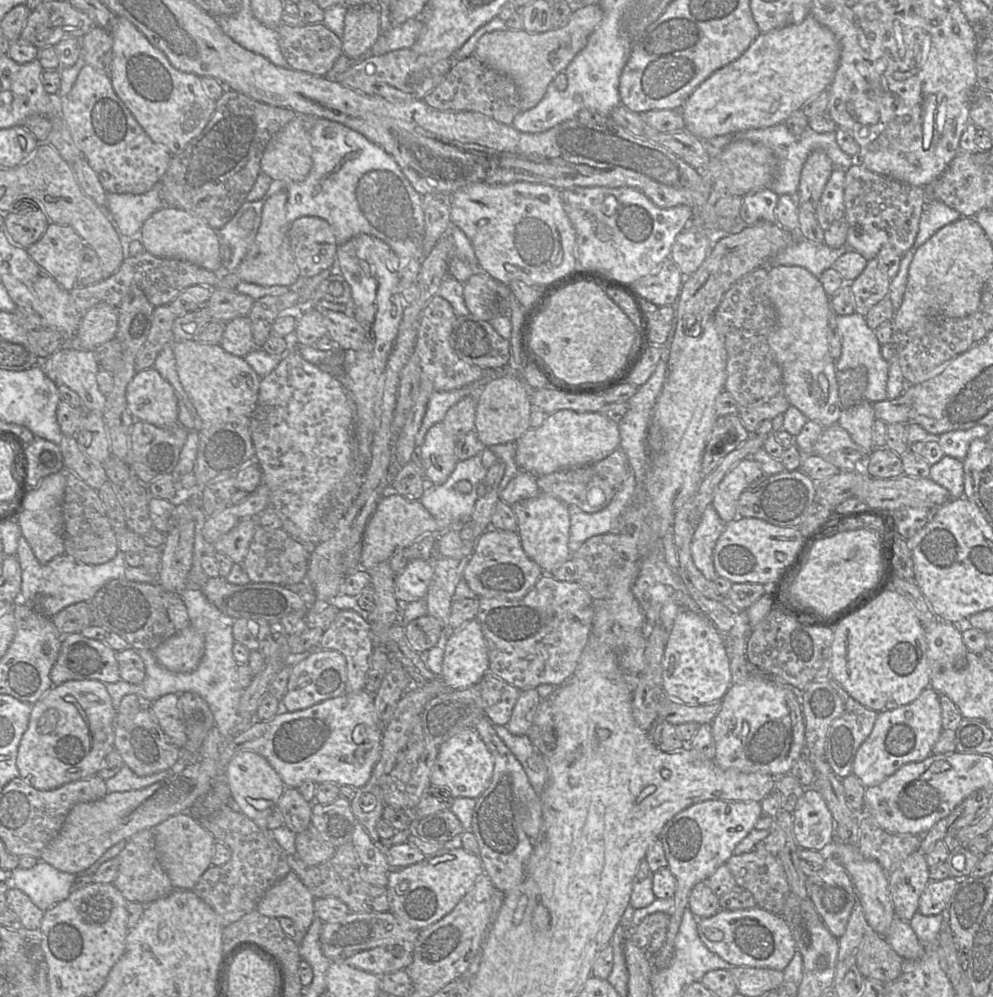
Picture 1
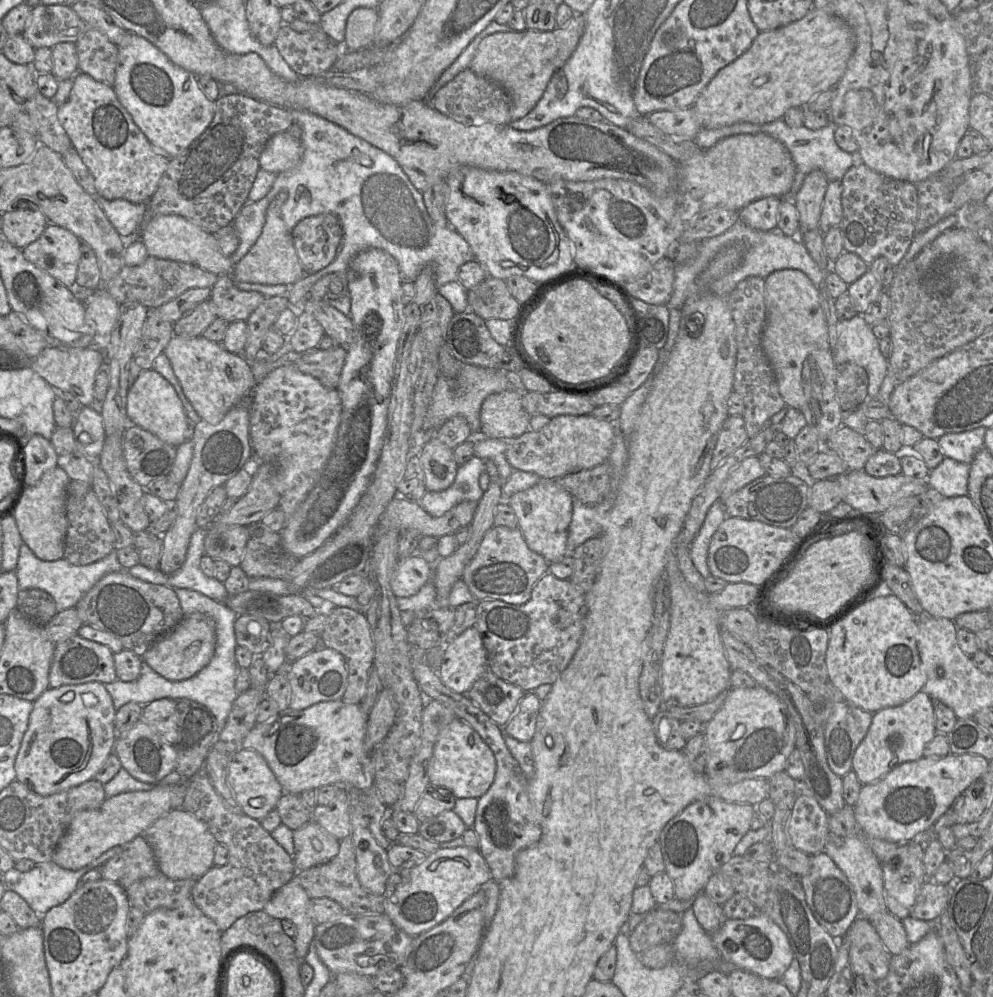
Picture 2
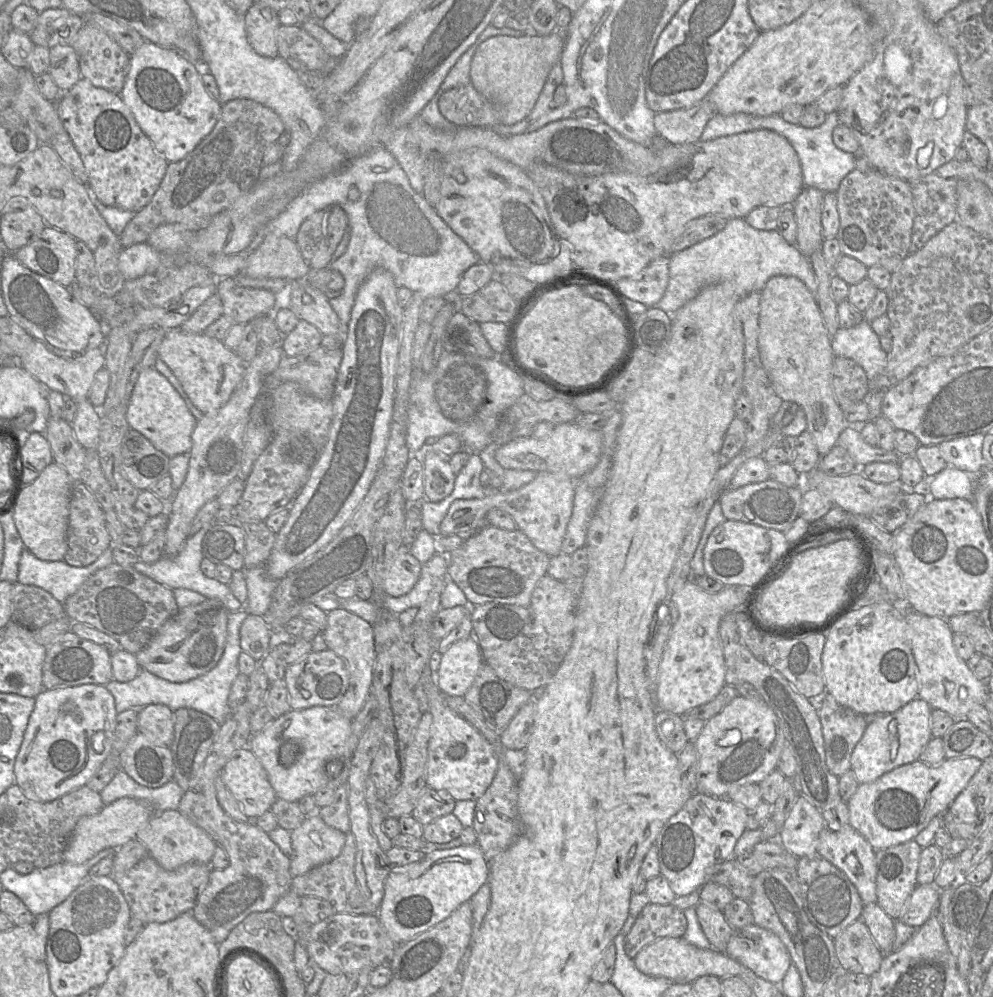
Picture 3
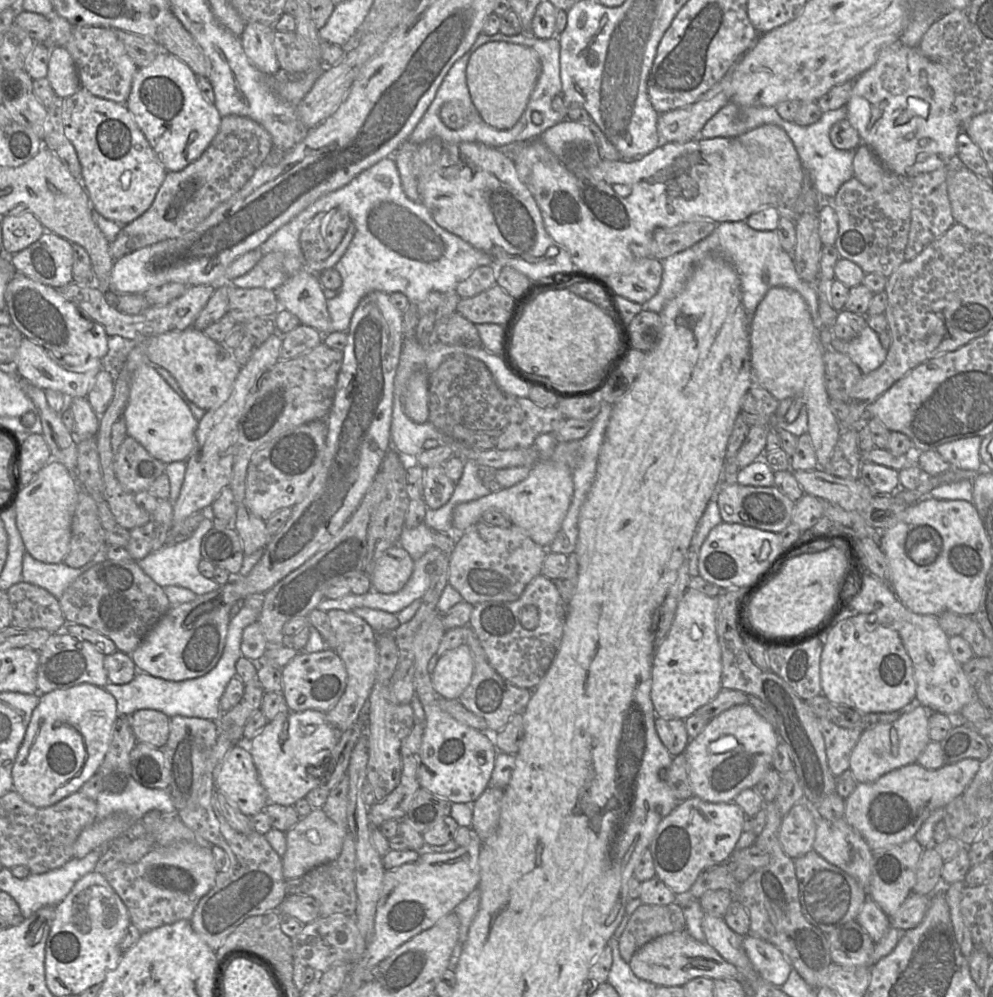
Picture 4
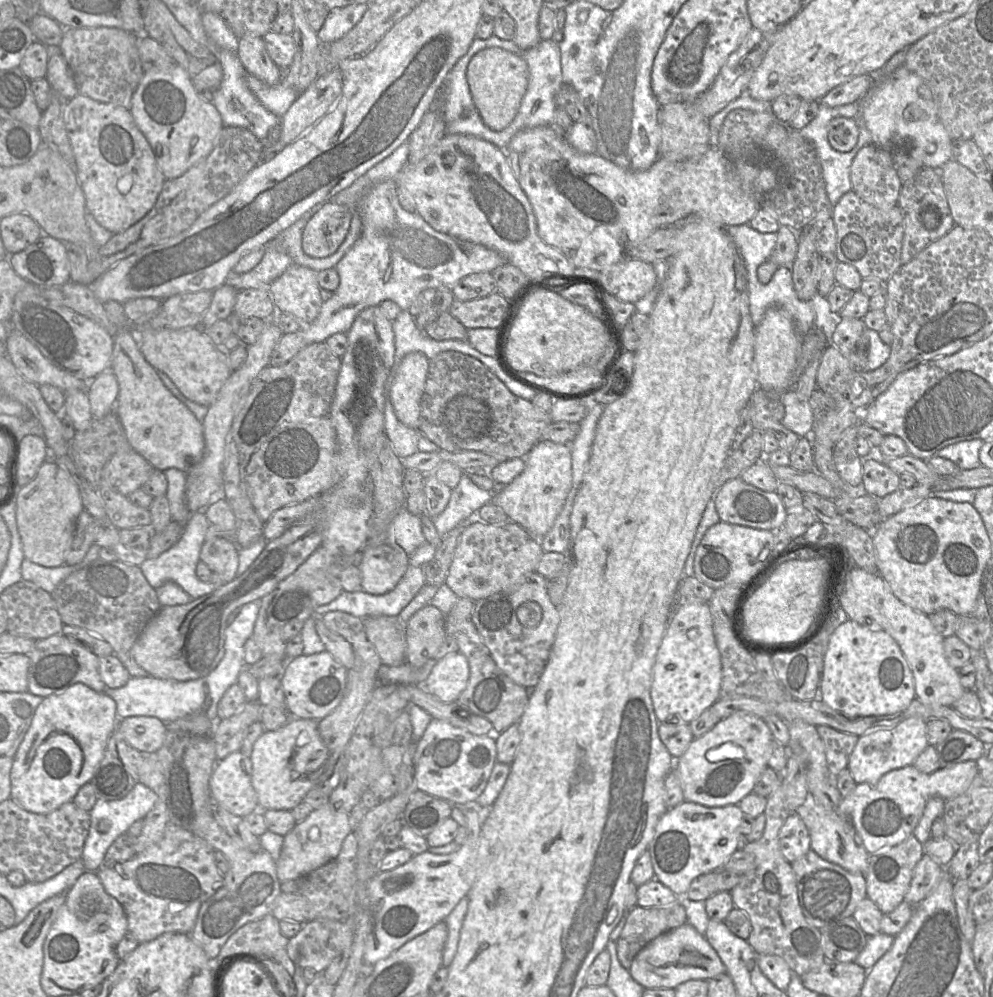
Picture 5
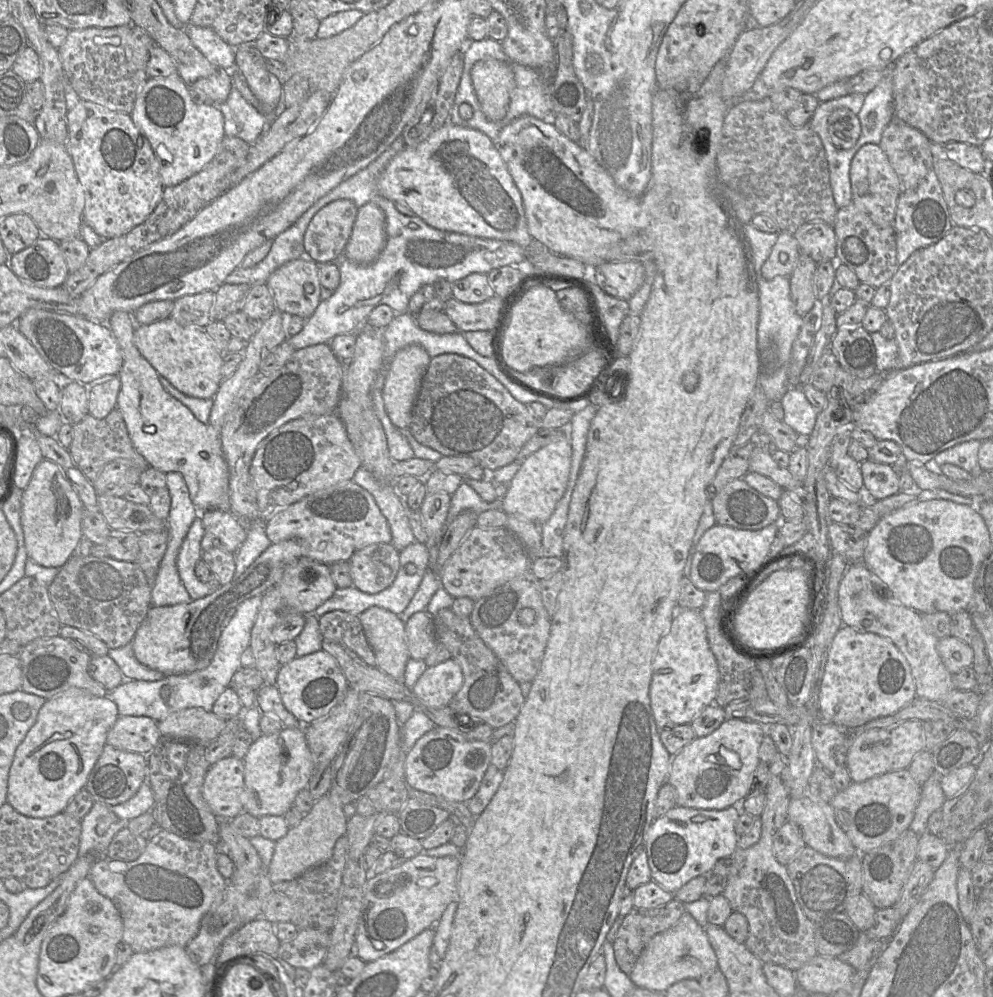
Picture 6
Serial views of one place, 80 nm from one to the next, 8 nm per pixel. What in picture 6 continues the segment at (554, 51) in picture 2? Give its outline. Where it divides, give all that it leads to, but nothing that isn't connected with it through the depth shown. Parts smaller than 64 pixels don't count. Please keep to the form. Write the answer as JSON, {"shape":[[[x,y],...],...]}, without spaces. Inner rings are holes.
{"shape":[[[494,58],[479,60],[471,69],[471,80],[486,118],[491,122],[501,121],[515,87],[513,64]]]}

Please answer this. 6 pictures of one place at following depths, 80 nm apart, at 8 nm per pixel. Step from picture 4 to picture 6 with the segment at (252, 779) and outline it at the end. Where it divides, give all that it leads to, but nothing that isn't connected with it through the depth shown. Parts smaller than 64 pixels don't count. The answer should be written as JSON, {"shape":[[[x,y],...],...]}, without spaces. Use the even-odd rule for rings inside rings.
{"shape":[[[233,755],[211,765],[202,794],[207,805],[220,820],[231,820],[244,811],[244,763]]]}

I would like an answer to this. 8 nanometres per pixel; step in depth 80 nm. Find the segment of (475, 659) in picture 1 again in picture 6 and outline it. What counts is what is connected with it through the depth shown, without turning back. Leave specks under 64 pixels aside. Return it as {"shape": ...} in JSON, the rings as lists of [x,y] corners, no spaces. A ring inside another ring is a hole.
{"shape":[[[451,658],[428,667],[412,688],[412,692],[423,705],[440,709],[448,706],[462,684],[461,667]]]}

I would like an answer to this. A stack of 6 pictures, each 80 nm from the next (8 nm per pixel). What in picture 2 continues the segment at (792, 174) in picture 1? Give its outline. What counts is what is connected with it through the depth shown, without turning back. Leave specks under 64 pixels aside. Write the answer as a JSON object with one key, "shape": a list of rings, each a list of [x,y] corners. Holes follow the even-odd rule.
{"shape":[[[783,118],[775,120],[766,124],[752,124],[748,122],[735,123],[729,126],[709,129],[701,128],[696,135],[694,141],[700,149],[709,149],[720,140],[738,134],[757,134],[765,133],[778,141],[780,141],[790,152],[793,162],[795,164],[796,172],[792,188],[786,196],[788,199],[795,197],[797,191],[800,189],[805,176],[815,169],[819,169],[825,173],[829,181],[842,180],[845,173],[856,162],[860,162],[857,153],[849,153],[842,150],[836,143],[834,133],[837,125],[831,121],[827,126],[811,130],[804,126],[798,128],[789,127]]]}

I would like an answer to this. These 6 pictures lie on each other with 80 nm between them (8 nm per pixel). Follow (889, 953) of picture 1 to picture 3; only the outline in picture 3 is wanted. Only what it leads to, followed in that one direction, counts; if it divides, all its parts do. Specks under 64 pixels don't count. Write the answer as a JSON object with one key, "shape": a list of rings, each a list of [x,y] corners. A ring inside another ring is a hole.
{"shape":[[[861,919],[835,937],[834,946],[838,964],[843,970],[869,977],[879,970],[885,956]]]}

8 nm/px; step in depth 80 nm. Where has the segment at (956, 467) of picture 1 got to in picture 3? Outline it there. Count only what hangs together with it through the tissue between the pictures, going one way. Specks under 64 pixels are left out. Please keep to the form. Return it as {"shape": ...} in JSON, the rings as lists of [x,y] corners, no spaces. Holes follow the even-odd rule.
{"shape":[[[947,465],[931,482],[930,497],[939,500],[953,498],[973,500],[975,477]]]}

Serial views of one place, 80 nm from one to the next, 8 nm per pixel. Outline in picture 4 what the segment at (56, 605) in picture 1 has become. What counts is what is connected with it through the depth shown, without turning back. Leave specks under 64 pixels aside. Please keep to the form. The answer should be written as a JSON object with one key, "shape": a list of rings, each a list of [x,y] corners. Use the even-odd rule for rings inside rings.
{"shape":[[[103,545],[94,557],[80,568],[72,568],[64,562],[48,564],[36,560],[29,553],[25,553],[22,562],[22,581],[42,587],[54,597],[60,599],[64,591],[82,573],[94,565],[105,561],[109,545]]]}

